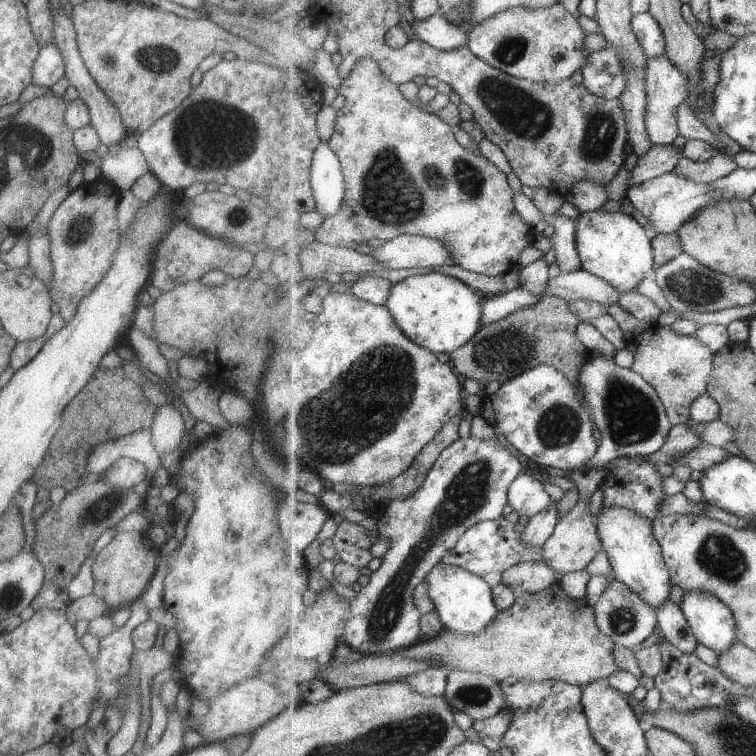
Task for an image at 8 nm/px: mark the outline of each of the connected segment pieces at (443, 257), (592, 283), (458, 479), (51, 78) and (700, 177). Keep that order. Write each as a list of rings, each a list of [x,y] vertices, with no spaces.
[[[421,235],[396,236],[375,247],[372,256],[388,269],[455,265],[451,252],[441,240]]]
[[[581,269],[579,272],[571,272],[571,274],[560,272],[555,278],[551,278],[547,282],[547,288],[542,296],[555,296],[563,298],[567,302],[589,299],[609,306],[619,302],[624,294],[625,292],[617,290],[604,278],[599,278],[591,272]]]
[[[473,436],[459,437],[448,446],[431,468],[423,486],[407,496],[391,500],[385,512],[377,519],[379,536],[387,542],[380,566],[364,580],[362,589],[350,600],[350,616],[344,632],[345,644],[365,656],[385,655],[401,648],[409,648],[424,640],[421,628],[423,613],[415,604],[414,590],[421,584],[431,570],[441,562],[443,556],[455,548],[463,534],[475,524],[485,520],[495,520],[503,514],[505,506],[510,504],[508,492],[510,486],[526,468],[520,456],[515,456],[509,445],[501,446],[498,438],[481,440]]]
[[[51,42],[40,48],[31,66],[31,84],[50,88],[63,75],[63,59],[55,45]]]
[[[718,154],[711,160],[699,162],[683,155],[673,172],[681,174],[681,176],[693,180],[693,182],[699,182],[699,184],[711,184],[714,180],[723,178],[738,168],[735,158],[725,156],[725,154]]]

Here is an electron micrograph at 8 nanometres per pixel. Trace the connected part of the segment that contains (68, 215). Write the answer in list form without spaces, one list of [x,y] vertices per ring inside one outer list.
[[[107,181],[84,182],[71,191],[53,212],[47,224],[49,260],[53,274],[47,287],[52,302],[57,304],[59,316],[67,322],[75,314],[77,304],[89,294],[95,284],[105,276],[111,258],[119,246],[117,228],[117,202],[119,190]]]

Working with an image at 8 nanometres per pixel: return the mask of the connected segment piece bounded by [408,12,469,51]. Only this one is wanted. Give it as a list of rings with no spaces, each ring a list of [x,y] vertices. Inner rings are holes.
[[[441,12],[427,18],[427,20],[412,20],[408,18],[408,22],[411,24],[411,33],[417,35],[417,39],[434,46],[436,49],[442,51],[455,50],[459,46],[468,46],[468,36],[465,31],[459,30],[457,26],[451,24]]]

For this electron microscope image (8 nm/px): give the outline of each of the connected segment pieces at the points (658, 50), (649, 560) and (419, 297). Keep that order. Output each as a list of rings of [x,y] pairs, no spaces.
[[[650,12],[634,14],[632,26],[648,59],[657,58],[667,52],[665,34],[659,21]]]
[[[605,508],[597,512],[597,528],[602,546],[607,550],[616,578],[623,581],[633,592],[649,602],[651,608],[659,610],[671,598],[670,568],[663,556],[662,544],[656,536],[653,520],[629,510],[629,508]]]
[[[429,271],[397,282],[387,300],[399,328],[415,343],[436,354],[452,353],[465,346],[478,334],[483,322],[483,307],[479,294],[457,278]]]

